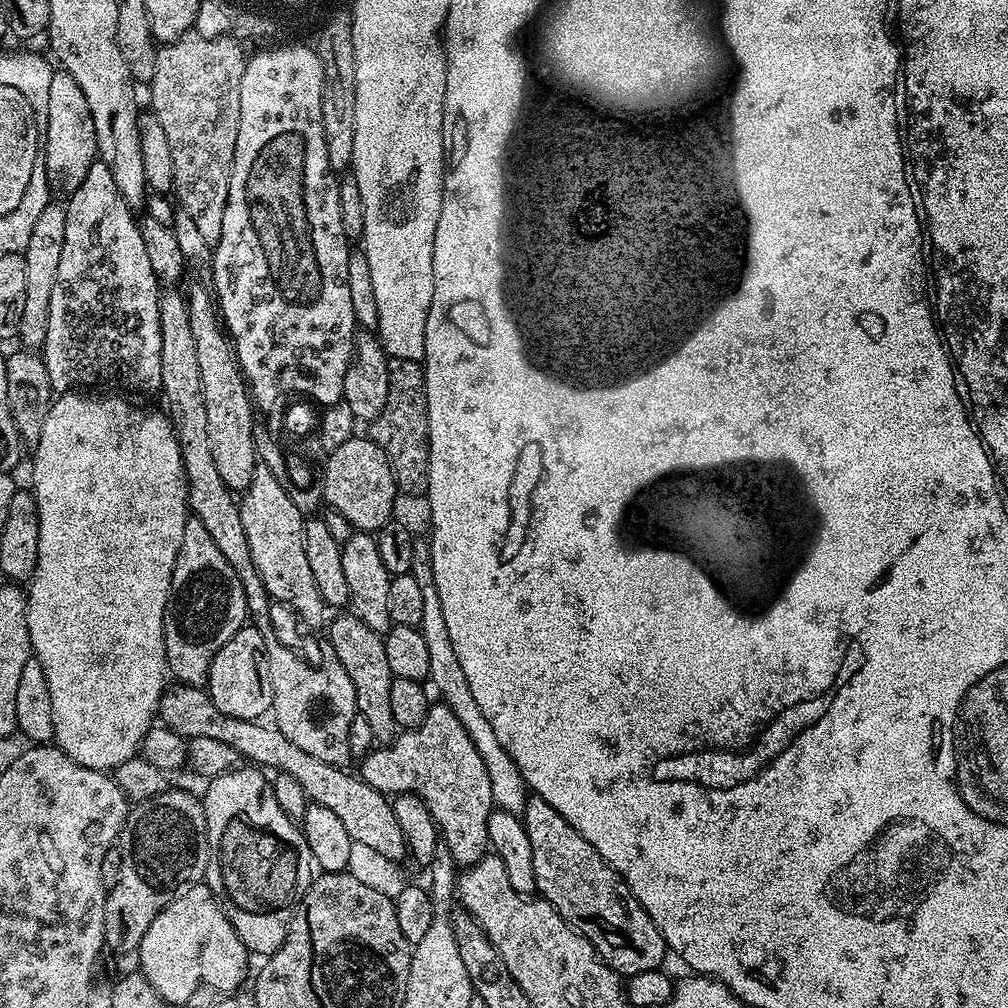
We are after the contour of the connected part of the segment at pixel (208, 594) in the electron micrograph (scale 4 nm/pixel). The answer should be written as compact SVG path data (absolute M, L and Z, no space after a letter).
M195 518L186 522L182 546L172 571L172 589L164 615L164 641L168 671L184 686L204 686L208 683L210 662L249 619L246 594L242 582L234 574L230 562L218 551L214 538Z

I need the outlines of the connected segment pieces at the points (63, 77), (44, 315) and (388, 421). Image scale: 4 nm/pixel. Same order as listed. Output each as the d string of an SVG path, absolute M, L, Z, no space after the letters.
M63 70L53 71L50 78L50 98L46 105L46 111L42 116L42 158L46 162L46 178L48 179L48 187L53 193L56 192L60 198L67 198L72 195L74 190L78 190L78 186L82 186L82 182L86 178L90 166L98 159L96 155L96 135L94 134L94 118L90 118L90 105L86 103L86 94L82 94L78 82L74 82L74 78L69 72Z
M49 202L38 217L30 242L24 247L26 258L26 303L22 313L19 343L28 350L43 349L46 330L50 327L50 294L54 290L54 278L58 278L58 261L62 258L62 242L66 242L66 207L60 202Z
M389 359L390 390L386 406L375 421L374 439L384 449L397 493L423 497L428 491L428 403L424 365L418 360Z

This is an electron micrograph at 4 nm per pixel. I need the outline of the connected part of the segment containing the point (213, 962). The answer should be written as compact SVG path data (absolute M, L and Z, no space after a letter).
M204 882L185 887L150 922L150 930L142 934L139 956L138 970L170 1006L186 1003L199 984L209 984L220 994L235 993L248 972L250 959L248 947Z

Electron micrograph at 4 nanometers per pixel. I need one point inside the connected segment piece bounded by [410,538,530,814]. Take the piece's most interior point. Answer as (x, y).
(509, 792)

